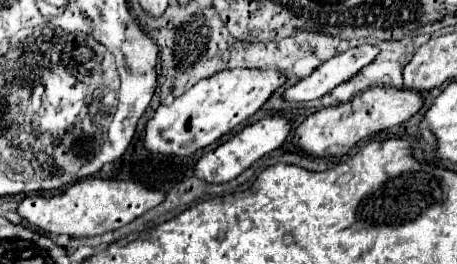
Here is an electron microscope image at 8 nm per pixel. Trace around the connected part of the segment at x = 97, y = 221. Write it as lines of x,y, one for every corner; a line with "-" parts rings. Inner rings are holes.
86,178
80,180
58,196
28,196
20,202
18,214
32,226
40,228
46,234
68,234
70,238
88,238
98,236
110,230
116,230
134,218
142,216
150,208
158,206
164,200
164,192
148,190
138,182
130,180
98,180

